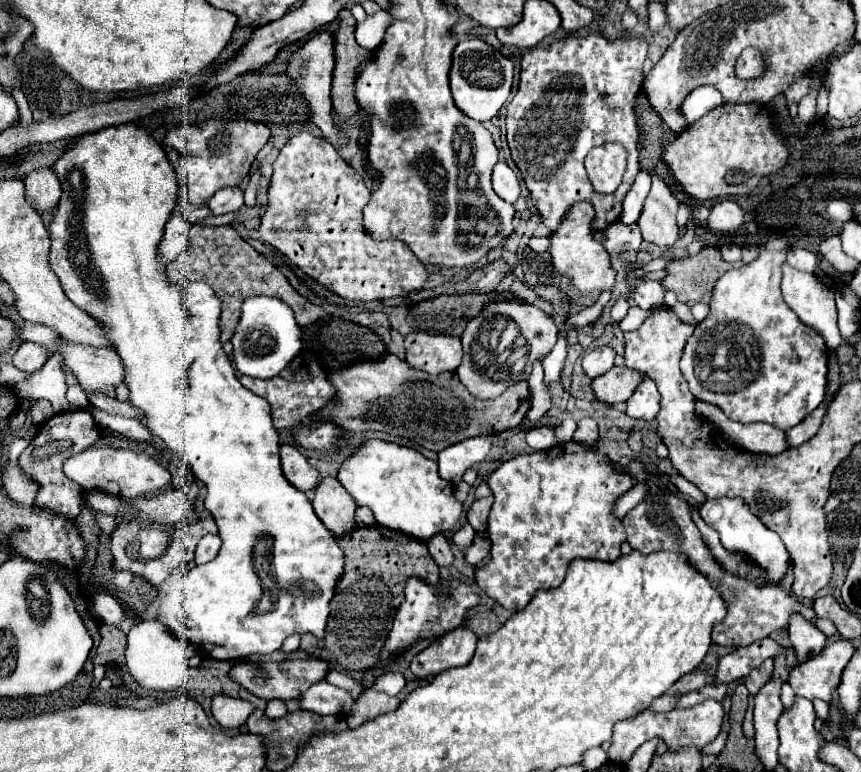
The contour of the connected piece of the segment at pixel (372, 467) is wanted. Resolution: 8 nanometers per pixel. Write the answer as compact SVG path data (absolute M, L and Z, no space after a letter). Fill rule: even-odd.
M367 439L365 443L361 443L361 447L355 453L345 457L337 479L349 491L349 495L355 499L357 507L369 507L373 511L377 523L387 529L401 531L401 533L421 539L421 541L427 541L437 533L447 533L447 531L457 529L463 509L461 509L461 503L453 497L453 485L439 477L437 461L427 459L413 447L403 447L403 445L387 443L381 439Z

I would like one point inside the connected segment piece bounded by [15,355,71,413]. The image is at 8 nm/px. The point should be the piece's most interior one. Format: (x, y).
(48, 383)

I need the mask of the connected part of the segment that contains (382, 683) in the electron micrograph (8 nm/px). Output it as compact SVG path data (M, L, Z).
M387 671L383 675L379 675L367 689L373 689L373 691L381 691L381 693L387 693L390 696L396 696L405 685L405 677L397 671Z

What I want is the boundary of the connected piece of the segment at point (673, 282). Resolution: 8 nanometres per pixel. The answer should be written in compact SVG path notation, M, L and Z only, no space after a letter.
M674 247L675 261L667 265L669 275L661 279L661 285L677 293L683 303L697 303L705 299L715 281L731 269L729 263L721 259L717 247L705 247L697 257L687 257L685 247Z

